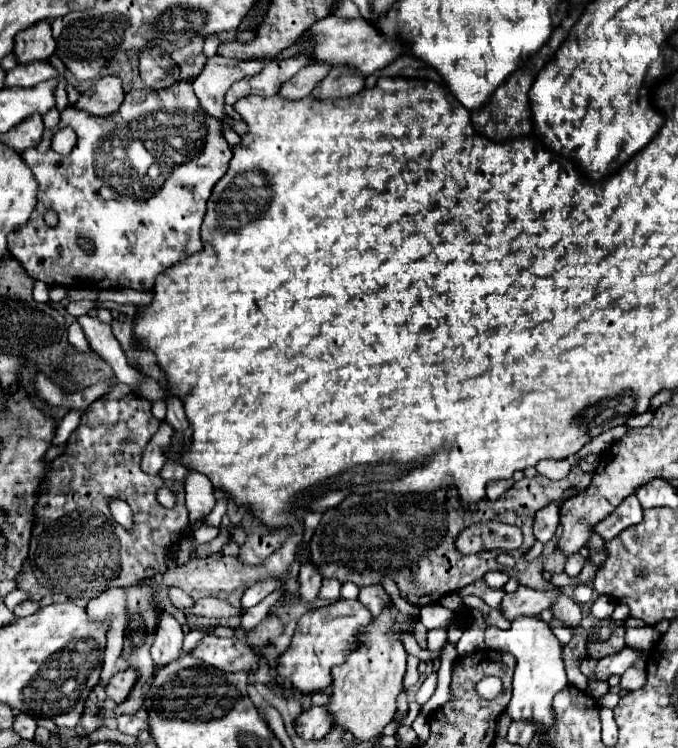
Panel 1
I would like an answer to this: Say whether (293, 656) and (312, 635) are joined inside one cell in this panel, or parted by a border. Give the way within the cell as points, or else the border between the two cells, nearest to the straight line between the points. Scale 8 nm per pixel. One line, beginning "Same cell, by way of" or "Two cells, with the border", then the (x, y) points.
Same cell, by way of (302, 646)

